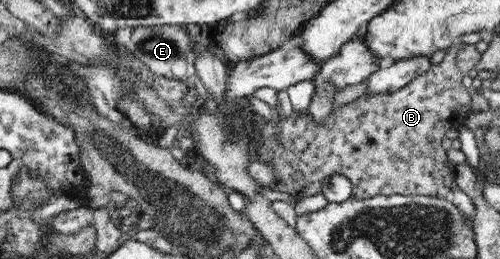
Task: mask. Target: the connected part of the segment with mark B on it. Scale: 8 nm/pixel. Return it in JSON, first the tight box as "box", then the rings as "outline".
{"box":[259,41,481,200],"outline":[[[461,41],[454,42],[454,44],[447,50],[444,54],[444,58],[440,64],[431,65],[431,67],[420,76],[412,79],[404,88],[401,88],[397,91],[392,91],[390,94],[381,94],[381,95],[370,95],[366,97],[366,95],[360,96],[357,100],[352,103],[346,104],[346,106],[342,106],[342,110],[340,110],[340,114],[335,116],[334,114],[330,114],[329,118],[326,119],[324,124],[320,124],[320,126],[316,126],[314,122],[312,122],[311,118],[309,118],[305,114],[293,114],[286,120],[286,122],[282,122],[280,126],[275,126],[274,124],[270,124],[270,122],[265,122],[262,120],[262,129],[261,129],[261,149],[259,150],[259,158],[260,161],[272,161],[274,166],[274,174],[278,177],[277,181],[274,182],[271,187],[274,191],[279,191],[283,193],[290,193],[293,195],[296,200],[307,197],[321,194],[320,184],[329,178],[330,176],[344,176],[350,180],[350,183],[353,187],[353,197],[354,198],[374,198],[378,195],[392,195],[392,194],[402,194],[402,195],[424,195],[427,197],[436,197],[443,199],[444,196],[450,191],[450,187],[454,182],[453,171],[454,164],[448,160],[446,155],[446,150],[441,146],[442,138],[445,138],[446,131],[450,128],[458,128],[460,126],[465,125],[465,119],[471,114],[470,111],[470,96],[464,96],[464,94],[460,94],[460,92],[464,92],[464,88],[452,88],[452,92],[448,92],[448,90],[444,90],[444,88],[440,88],[440,86],[454,86],[454,82],[462,76],[462,64],[460,62],[468,62],[468,66],[474,66],[481,59],[481,54],[477,51],[475,44],[464,44]]]}

